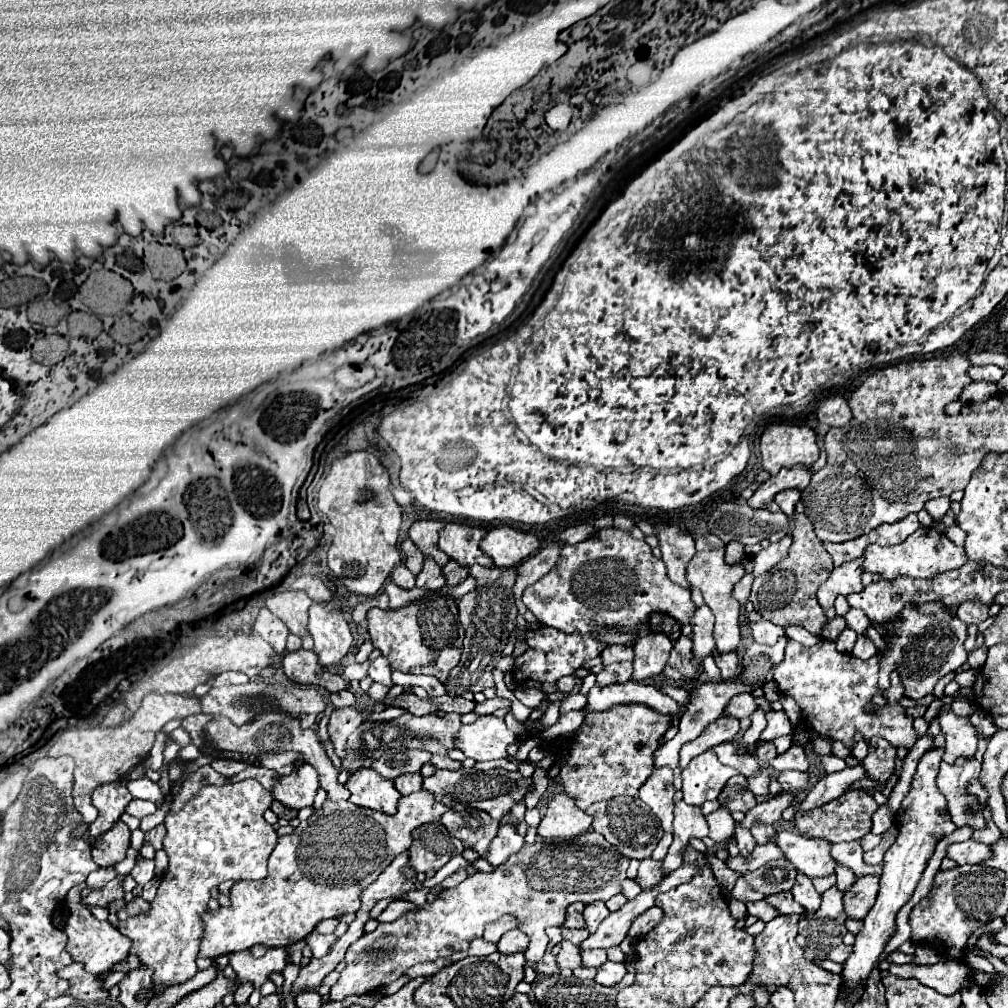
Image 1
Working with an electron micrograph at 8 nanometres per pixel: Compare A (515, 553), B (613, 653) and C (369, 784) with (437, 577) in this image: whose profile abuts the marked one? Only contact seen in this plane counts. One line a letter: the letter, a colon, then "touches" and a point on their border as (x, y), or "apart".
A: apart
B: apart
C: apart

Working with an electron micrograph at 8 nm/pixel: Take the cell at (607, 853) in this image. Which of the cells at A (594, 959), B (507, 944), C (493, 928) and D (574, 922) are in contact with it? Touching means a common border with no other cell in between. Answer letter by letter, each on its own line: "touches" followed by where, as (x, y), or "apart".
A: apart
B: touches (525, 937)
C: touches (498, 918)
D: touches (568, 906)

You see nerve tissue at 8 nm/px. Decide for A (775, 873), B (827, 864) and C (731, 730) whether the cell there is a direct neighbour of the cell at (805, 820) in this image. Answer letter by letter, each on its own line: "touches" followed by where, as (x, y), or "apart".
A: apart
B: touches (813, 837)
C: apart

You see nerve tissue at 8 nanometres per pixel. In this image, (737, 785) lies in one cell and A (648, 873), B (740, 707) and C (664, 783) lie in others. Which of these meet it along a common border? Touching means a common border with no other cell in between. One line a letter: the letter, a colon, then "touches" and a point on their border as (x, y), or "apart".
A: apart
B: apart
C: apart

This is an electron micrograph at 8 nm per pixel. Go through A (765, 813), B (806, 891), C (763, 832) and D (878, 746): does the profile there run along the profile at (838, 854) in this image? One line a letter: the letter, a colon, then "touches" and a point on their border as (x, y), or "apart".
A: apart
B: apart
C: apart
D: apart

